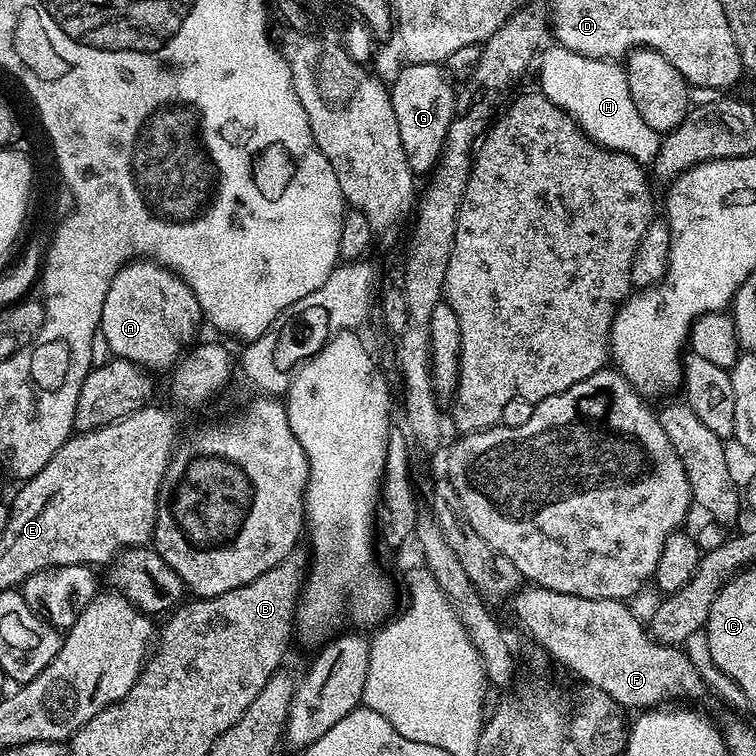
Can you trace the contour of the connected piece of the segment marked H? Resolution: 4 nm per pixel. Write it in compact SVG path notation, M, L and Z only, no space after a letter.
M548 46L539 53L538 68L539 64L539 91L550 98L554 106L573 116L576 125L594 143L612 152L625 152L642 165L653 163L659 152L661 135L651 130L643 121L642 114L638 113L634 98L630 95L626 74L617 61L586 58L582 54L574 54L574 50Z

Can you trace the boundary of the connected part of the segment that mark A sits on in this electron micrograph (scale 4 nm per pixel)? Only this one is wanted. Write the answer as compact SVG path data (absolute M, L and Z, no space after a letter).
M137 258L114 274L110 290L106 290L106 302L102 302L98 332L112 347L113 357L129 360L147 370L171 369L197 339L200 324L198 298L183 278L154 260Z

